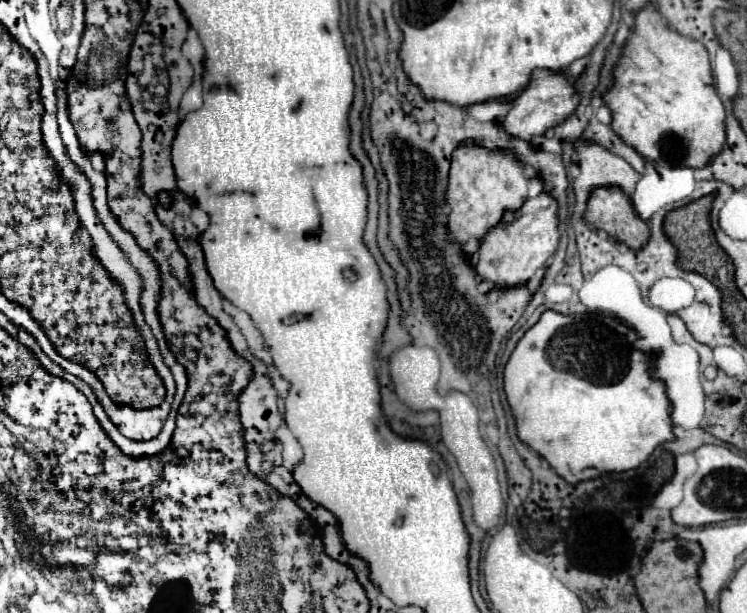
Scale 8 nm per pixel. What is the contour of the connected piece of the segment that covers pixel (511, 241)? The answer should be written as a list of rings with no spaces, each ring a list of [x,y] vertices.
[[[542,191],[538,197],[524,201],[524,205],[518,211],[506,211],[502,221],[488,231],[478,249],[474,269],[480,275],[480,279],[492,281],[494,287],[520,287],[538,269],[542,269],[558,247],[560,233],[556,209],[556,201]]]

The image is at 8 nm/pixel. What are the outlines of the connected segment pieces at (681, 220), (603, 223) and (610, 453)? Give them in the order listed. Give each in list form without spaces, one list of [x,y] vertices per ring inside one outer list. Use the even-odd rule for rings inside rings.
[[[706,195],[702,199],[696,199],[684,207],[672,209],[666,217],[664,217],[664,233],[666,237],[672,241],[672,245],[678,249],[678,267],[686,269],[686,271],[696,271],[700,275],[704,275],[710,283],[718,283],[718,281],[726,281],[726,277],[730,277],[730,257],[724,253],[724,249],[716,243],[714,231],[710,227],[710,207],[712,207],[714,195]]]
[[[598,187],[590,193],[586,205],[586,223],[606,231],[612,239],[640,249],[648,241],[648,225],[636,215],[630,199],[620,187]]]
[[[544,311],[540,321],[530,327],[524,337],[518,341],[516,349],[512,351],[506,367],[504,367],[504,393],[508,399],[508,405],[512,409],[512,415],[516,419],[516,431],[522,443],[526,443],[528,447],[532,447],[536,453],[540,453],[550,467],[568,483],[578,483],[584,479],[594,479],[606,471],[626,471],[626,469],[634,469],[640,463],[644,463],[650,453],[664,441],[674,439],[672,433],[672,421],[670,421],[670,401],[666,397],[664,385],[662,381],[654,379],[650,373],[650,355],[638,351],[632,341],[636,339],[636,331],[626,327],[620,319],[614,319],[612,315],[604,315],[604,313],[586,313],[586,315],[562,315],[556,311]]]

